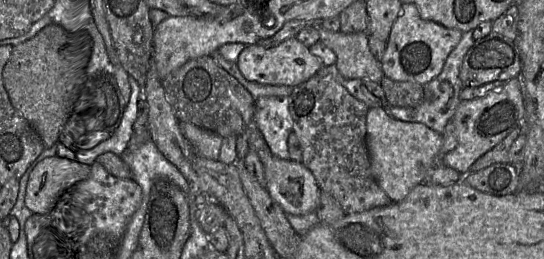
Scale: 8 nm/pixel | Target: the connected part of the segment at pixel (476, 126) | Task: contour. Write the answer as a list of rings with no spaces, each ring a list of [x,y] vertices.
[[[520,78],[504,82],[499,88],[471,100],[461,100],[453,117],[457,146],[448,152],[443,162],[460,174],[467,174],[471,165],[497,145],[513,129],[520,126],[525,114],[523,84]]]

